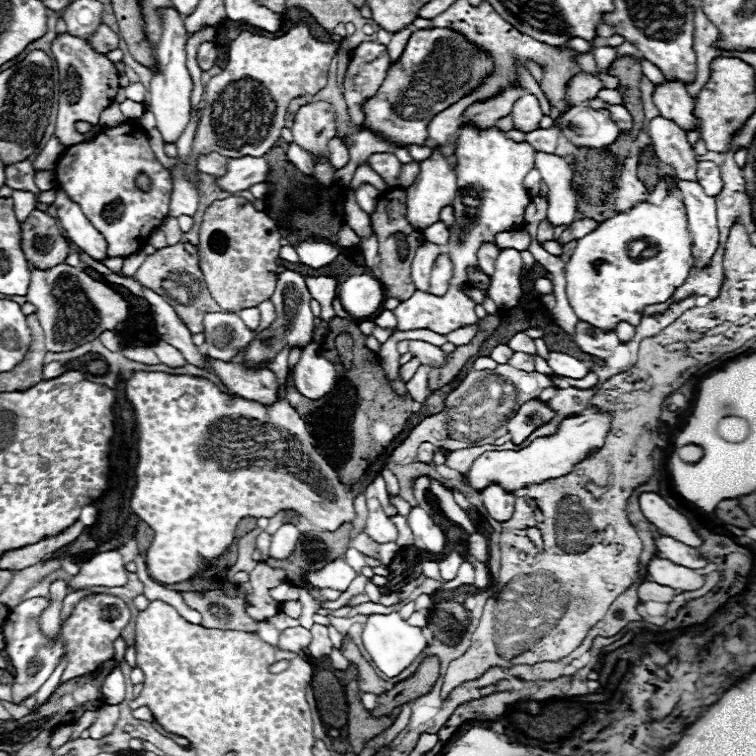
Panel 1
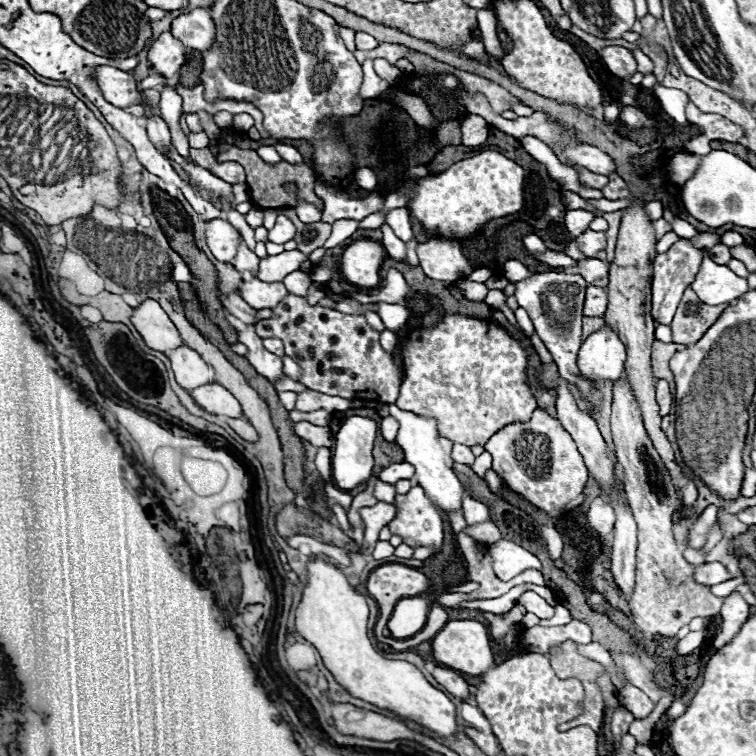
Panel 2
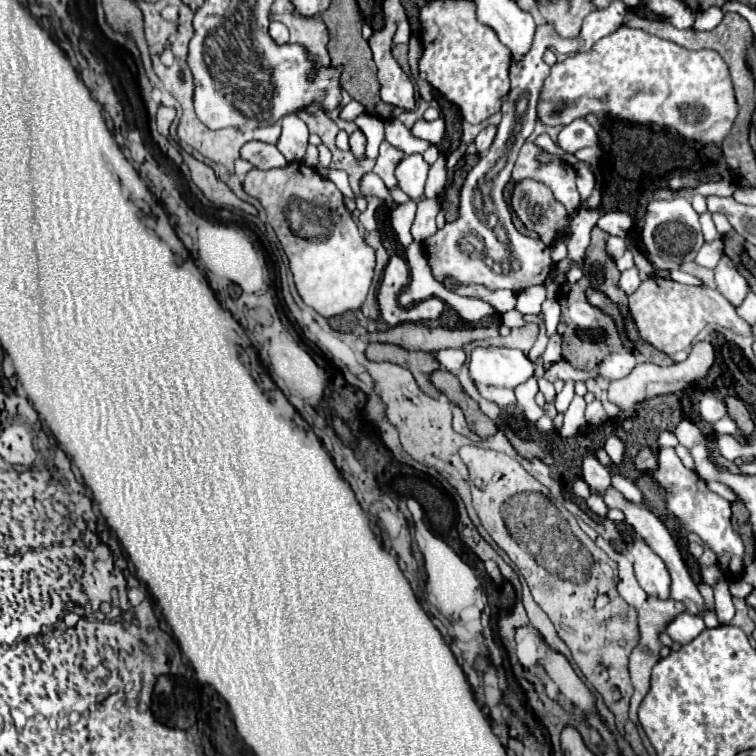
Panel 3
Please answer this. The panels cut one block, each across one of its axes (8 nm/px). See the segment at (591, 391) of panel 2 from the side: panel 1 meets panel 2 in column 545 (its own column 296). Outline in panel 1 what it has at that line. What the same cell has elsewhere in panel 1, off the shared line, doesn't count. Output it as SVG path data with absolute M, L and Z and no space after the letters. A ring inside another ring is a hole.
M286 270L278 276L278 282L276 282L276 290L272 294L272 304L276 308L276 314L278 318L272 322L270 328L262 330L260 334L254 336L254 340L250 342L248 346L248 352L246 352L246 364L250 366L260 366L262 360L266 358L272 358L278 350L284 348L284 344L290 344L290 346L306 346L310 340L312 340L312 326L314 326L314 314L310 310L310 292L304 284L304 278L298 274L298 272L292 272L292 270Z

